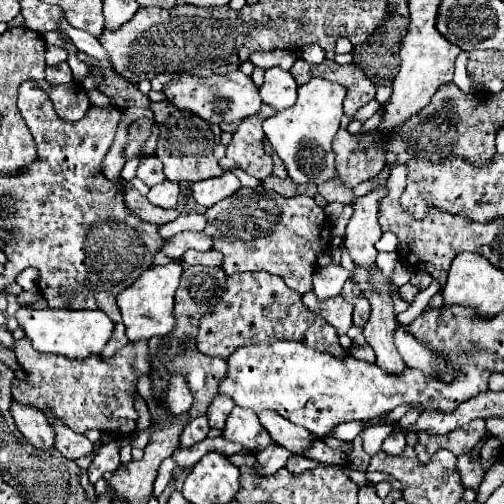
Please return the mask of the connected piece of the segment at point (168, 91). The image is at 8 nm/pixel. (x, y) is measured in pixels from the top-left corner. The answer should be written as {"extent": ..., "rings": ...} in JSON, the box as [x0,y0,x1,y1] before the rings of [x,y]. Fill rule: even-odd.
{"extent":[162,71,262,125],"rings":[[[232,71],[226,75],[210,75],[210,77],[196,77],[190,73],[180,73],[176,79],[164,85],[162,93],[172,105],[202,117],[210,125],[222,123],[222,121],[240,121],[250,115],[256,115],[262,103],[258,95],[258,87],[242,71]]]}

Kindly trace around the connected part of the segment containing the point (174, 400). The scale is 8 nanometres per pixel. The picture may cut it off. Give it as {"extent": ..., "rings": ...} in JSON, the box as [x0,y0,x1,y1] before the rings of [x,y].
{"extent":[166,375,194,415],"rings":[[[172,375],[170,377],[170,385],[168,385],[168,391],[166,391],[166,409],[172,413],[172,415],[178,415],[178,413],[186,413],[194,403],[194,397],[188,389],[188,383],[182,375]]]}

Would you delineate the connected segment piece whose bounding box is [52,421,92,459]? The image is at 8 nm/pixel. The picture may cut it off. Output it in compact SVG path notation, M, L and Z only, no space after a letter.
M54 421L52 427L56 431L56 449L66 459L78 459L78 457L86 457L92 453L92 443L84 435L78 435L78 433L66 429L64 425L60 427L58 421Z

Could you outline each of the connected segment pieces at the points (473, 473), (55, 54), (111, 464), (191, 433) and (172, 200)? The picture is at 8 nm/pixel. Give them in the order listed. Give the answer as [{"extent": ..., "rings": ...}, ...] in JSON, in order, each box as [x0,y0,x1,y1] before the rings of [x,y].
[{"extent":[458,453,484,491],"rings":[[[470,453],[460,455],[460,457],[458,457],[458,471],[460,471],[460,475],[462,475],[464,487],[466,487],[466,489],[472,487],[474,491],[478,491],[478,485],[480,485],[482,477],[484,477],[484,471],[482,471],[482,467],[480,467],[480,461],[478,461],[478,463],[472,463],[472,461],[470,461]]]},{"extent":[45,46,67,66],"rings":[[[50,46],[47,48],[45,59],[48,66],[58,65],[58,63],[67,60],[67,51],[56,46]]]},{"extent":[88,441,120,485],"rings":[[[110,441],[110,443],[104,443],[100,449],[98,449],[98,453],[96,453],[96,457],[92,459],[92,463],[90,463],[90,467],[88,467],[88,479],[90,479],[90,483],[94,485],[98,479],[102,479],[102,475],[106,473],[106,471],[112,471],[112,469],[116,469],[118,465],[120,465],[120,447],[118,447],[118,443],[116,441]]]},{"extent":[178,415,210,449],"rings":[[[206,415],[188,421],[188,423],[184,425],[184,431],[180,433],[180,443],[178,443],[178,447],[180,447],[180,449],[188,449],[188,447],[200,443],[202,439],[206,439],[208,431],[210,431],[210,425],[208,425]]]},{"extent":[148,181,180,209],"rings":[[[162,181],[162,183],[154,185],[154,187],[150,187],[148,199],[150,199],[150,203],[154,203],[154,205],[158,205],[158,207],[172,209],[172,207],[176,207],[176,203],[178,203],[178,195],[180,195],[178,183]]]}]

